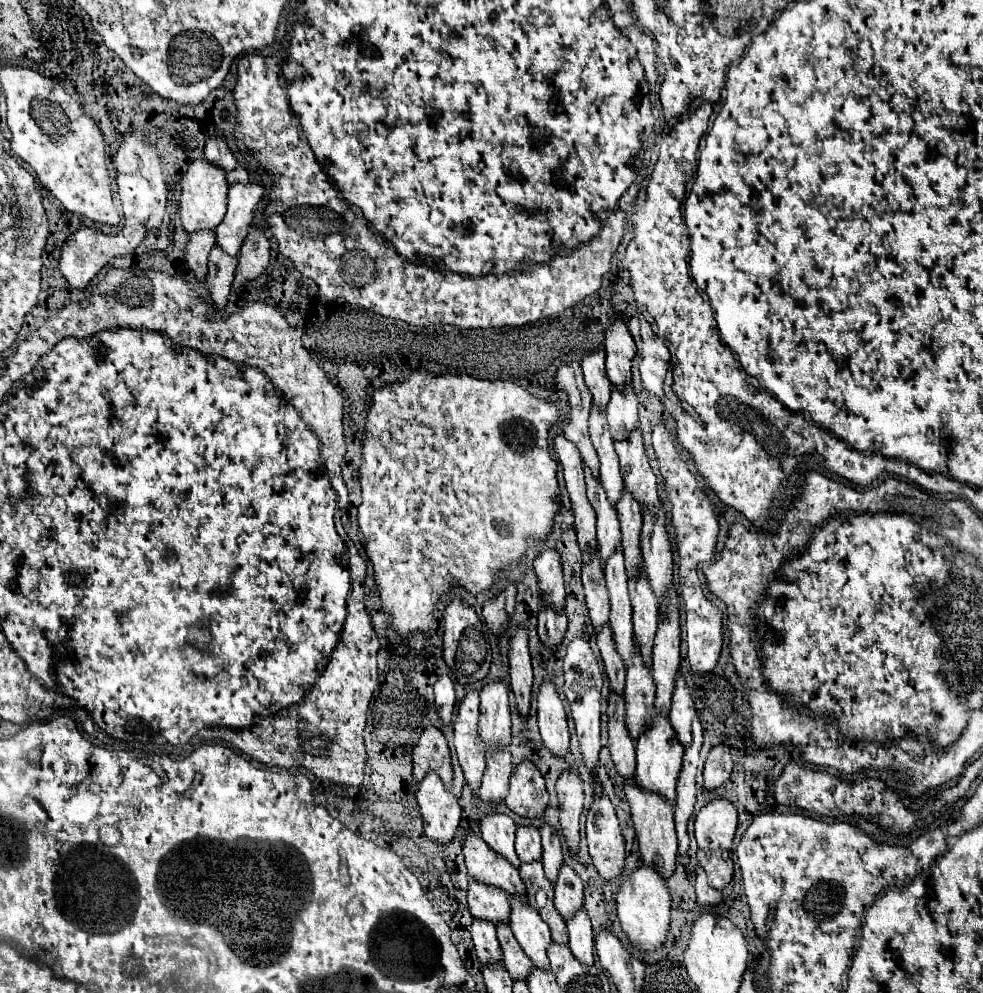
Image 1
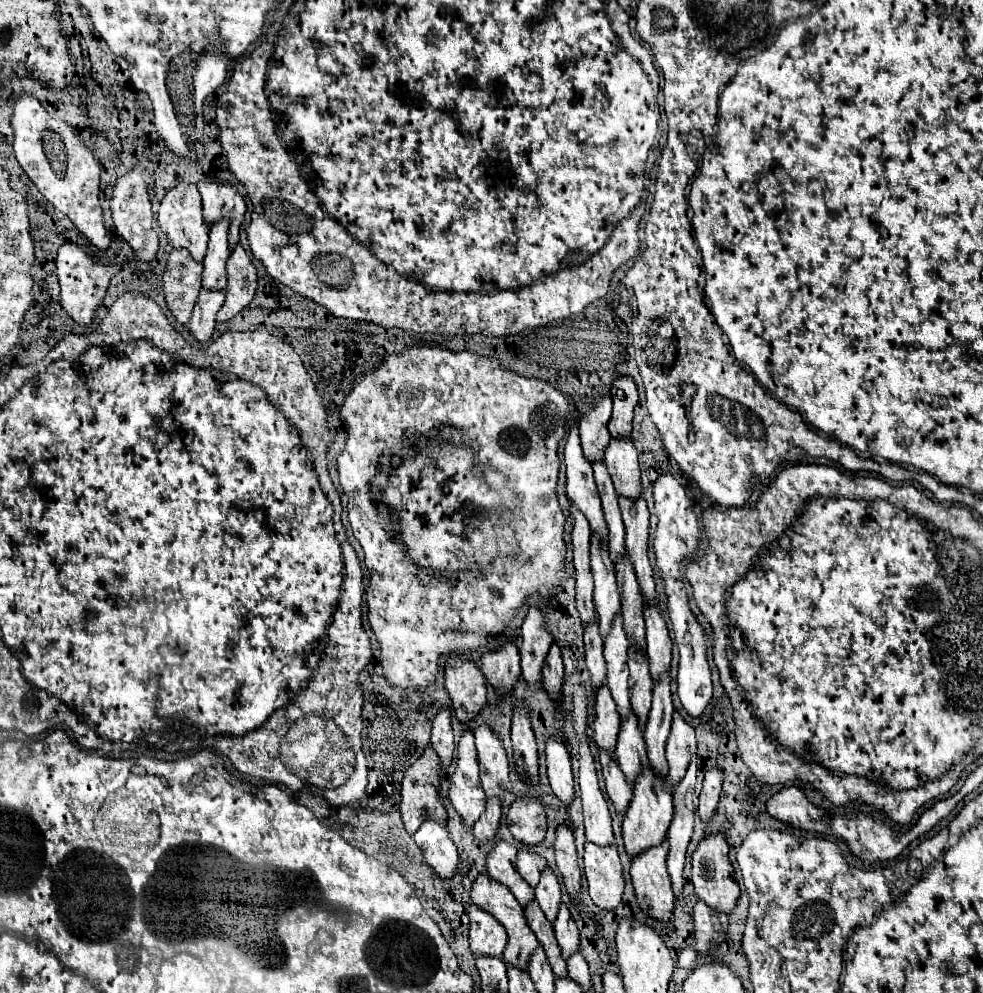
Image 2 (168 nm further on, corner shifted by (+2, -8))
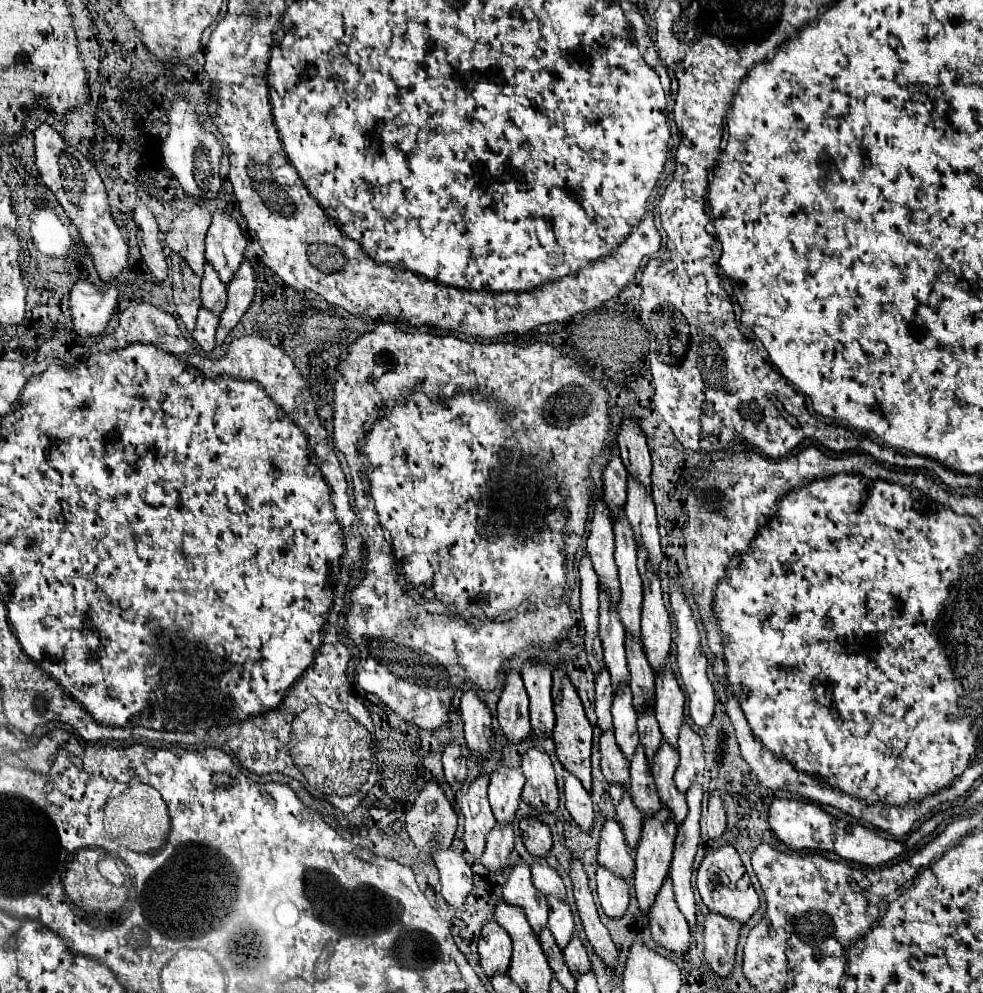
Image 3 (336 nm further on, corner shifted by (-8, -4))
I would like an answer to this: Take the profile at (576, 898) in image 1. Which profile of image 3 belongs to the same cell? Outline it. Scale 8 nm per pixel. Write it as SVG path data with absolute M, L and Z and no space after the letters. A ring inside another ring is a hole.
M574 932L572 940L568 942L568 946L564 948L564 958L566 958L566 964L568 968L572 970L574 976L578 974L584 974L590 970L590 960L588 960L588 954L586 954L586 948L582 944L582 940L578 938L578 934Z

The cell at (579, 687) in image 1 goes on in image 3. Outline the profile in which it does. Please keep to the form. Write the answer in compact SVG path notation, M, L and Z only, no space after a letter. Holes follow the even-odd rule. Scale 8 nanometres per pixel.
M606 818L604 828L600 832L600 844L598 844L598 862L604 864L608 870L626 876L634 876L634 860L630 858L624 832L620 824L612 818Z

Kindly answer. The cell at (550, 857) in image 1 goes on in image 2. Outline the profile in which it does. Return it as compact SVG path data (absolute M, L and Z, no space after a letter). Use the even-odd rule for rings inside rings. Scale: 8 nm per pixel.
M546 868L546 872L540 878L540 884L534 890L534 896L536 896L536 902L540 904L544 916L550 922L554 922L554 916L558 914L558 908L560 908L562 892L560 892L560 884L558 884L558 880L556 880L552 870Z

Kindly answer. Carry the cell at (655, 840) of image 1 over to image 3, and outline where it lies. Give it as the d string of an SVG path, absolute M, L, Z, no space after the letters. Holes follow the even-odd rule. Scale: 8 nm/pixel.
M666 876L660 892L656 894L654 904L648 912L650 918L650 930L652 938L672 952L686 952L690 944L690 926L684 920L684 914L680 914L678 904L674 900L672 880Z

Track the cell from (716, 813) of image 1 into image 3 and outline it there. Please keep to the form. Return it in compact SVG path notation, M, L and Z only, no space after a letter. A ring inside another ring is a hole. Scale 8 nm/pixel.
M724 844L720 848L714 848L706 854L706 858L702 860L700 868L698 868L698 876L696 876L696 886L698 892L702 896L702 902L712 910L712 912L720 912L722 916L734 918L738 922L746 922L758 908L760 898L750 882L750 876L736 852L734 846Z

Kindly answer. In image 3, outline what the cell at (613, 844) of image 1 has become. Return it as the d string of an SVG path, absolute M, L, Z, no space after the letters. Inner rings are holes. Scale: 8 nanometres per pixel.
M598 866L596 884L598 884L598 898L602 904L602 910L612 918L624 916L630 902L628 882L622 876L610 872L608 868Z

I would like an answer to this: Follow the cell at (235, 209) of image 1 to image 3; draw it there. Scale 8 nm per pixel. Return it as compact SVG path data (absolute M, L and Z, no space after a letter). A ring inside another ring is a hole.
M206 264L204 278L202 278L202 306L208 306L208 310L222 312L226 308L226 298L228 298L228 286L220 280L218 272Z

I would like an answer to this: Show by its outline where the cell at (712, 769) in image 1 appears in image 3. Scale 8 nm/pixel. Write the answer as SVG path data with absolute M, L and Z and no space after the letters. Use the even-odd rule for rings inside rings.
M714 794L708 800L708 814L706 814L708 838L720 838L722 836L722 832L724 832L724 820L726 820L726 810L724 810L722 798L718 794Z

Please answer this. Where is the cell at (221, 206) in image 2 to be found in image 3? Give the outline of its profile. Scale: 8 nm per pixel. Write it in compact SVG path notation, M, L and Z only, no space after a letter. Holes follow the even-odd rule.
M216 210L206 236L206 262L216 268L220 280L226 284L232 280L236 268L244 260L244 250L246 238L238 222L230 212Z

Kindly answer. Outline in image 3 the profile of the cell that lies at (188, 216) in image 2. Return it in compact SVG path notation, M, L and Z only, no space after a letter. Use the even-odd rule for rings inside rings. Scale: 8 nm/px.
M196 202L190 208L178 212L170 224L170 230L166 232L166 244L172 248L172 252L180 254L198 276L202 276L206 264L204 240L208 224L210 212L206 204Z

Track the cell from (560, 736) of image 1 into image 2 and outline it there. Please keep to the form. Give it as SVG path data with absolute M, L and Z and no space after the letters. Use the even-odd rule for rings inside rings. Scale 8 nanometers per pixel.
M552 738L546 742L546 766L552 792L564 806L570 806L570 802L574 800L574 782L570 754L562 740Z

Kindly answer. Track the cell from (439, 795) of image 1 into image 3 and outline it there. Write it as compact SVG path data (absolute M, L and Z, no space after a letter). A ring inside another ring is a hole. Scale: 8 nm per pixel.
M438 842L430 850L436 868L440 872L442 896L452 908L464 908L464 900L472 890L472 868L460 852L454 852L452 846L442 848Z

